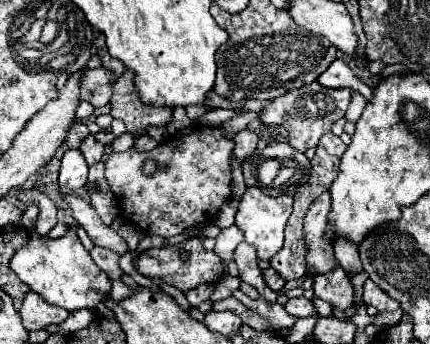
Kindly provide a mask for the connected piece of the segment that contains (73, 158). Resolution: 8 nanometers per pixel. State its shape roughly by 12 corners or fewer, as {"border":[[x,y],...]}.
{"border":[[79,150],[61,160],[59,186],[79,190],[87,184],[87,162]]}

